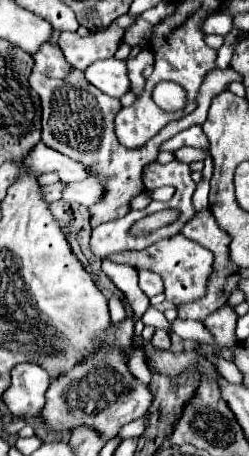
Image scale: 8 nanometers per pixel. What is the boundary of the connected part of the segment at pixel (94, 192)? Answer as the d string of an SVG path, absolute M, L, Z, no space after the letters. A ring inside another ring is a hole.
M90 176L82 182L62 182L64 190L62 190L62 200L64 202L78 202L84 206L92 206L96 204L96 200L100 200L104 188L102 184Z

